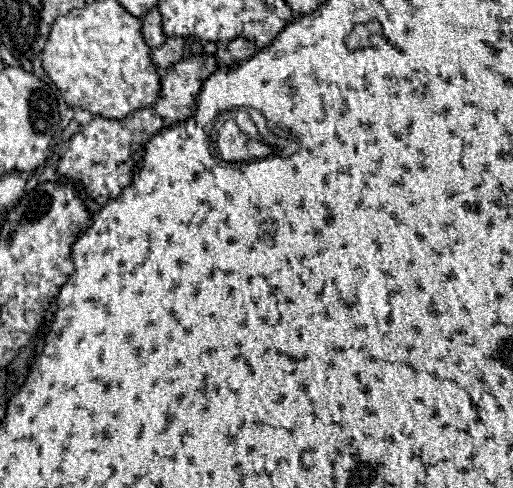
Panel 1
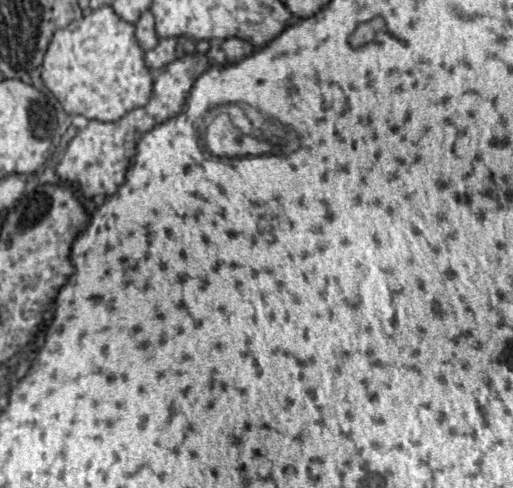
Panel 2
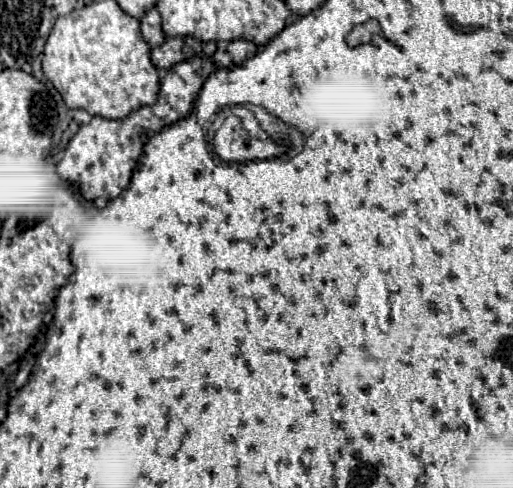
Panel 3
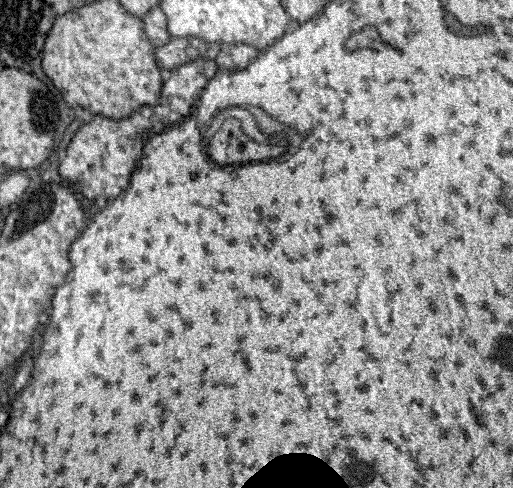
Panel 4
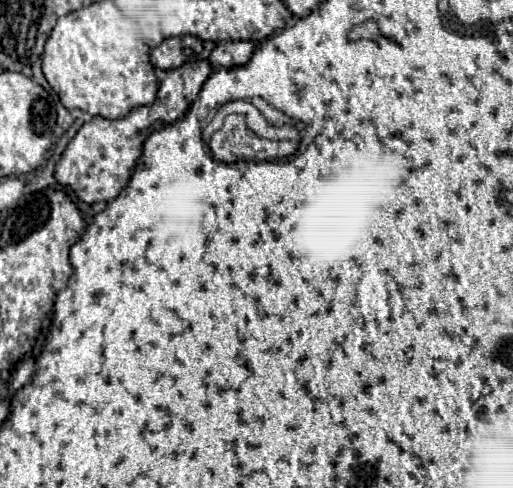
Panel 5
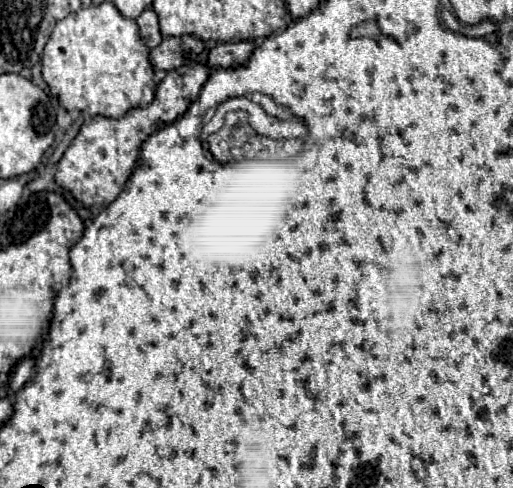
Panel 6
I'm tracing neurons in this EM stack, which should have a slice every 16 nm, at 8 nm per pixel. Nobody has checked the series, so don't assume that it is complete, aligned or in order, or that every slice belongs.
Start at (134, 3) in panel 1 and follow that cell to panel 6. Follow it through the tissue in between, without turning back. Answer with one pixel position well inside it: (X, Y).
(131, 2)

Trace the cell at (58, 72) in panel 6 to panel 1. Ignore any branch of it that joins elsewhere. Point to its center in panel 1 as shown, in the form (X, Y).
(96, 55)

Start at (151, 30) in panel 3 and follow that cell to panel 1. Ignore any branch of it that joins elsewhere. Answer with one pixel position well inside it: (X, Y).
(153, 34)

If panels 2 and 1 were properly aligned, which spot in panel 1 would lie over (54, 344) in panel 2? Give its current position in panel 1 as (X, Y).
(54, 348)

